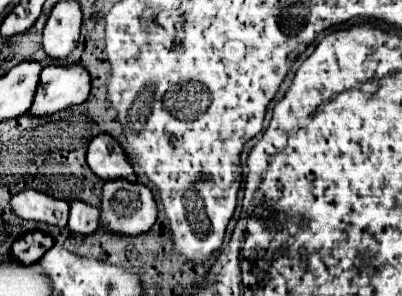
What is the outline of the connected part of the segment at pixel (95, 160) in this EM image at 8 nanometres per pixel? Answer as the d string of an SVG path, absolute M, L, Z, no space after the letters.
M110 134L96 136L88 146L88 164L96 176L102 180L126 178L128 182L136 182L136 172L116 138Z

